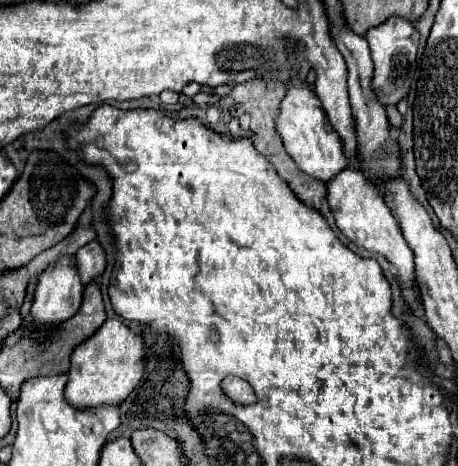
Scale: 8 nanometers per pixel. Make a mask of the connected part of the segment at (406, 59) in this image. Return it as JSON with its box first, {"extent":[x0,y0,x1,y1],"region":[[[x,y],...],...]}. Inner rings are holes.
{"extent":[365,17,419,107],"region":[[[391,17],[389,21],[369,29],[365,39],[369,41],[371,59],[373,59],[373,65],[375,65],[371,85],[373,85],[377,103],[381,103],[383,107],[397,105],[401,99],[407,97],[411,83],[413,83],[413,77],[415,77],[415,73],[411,73],[411,71],[413,71],[413,63],[415,63],[415,57],[417,57],[419,33],[409,21],[399,19],[399,17]]]}

